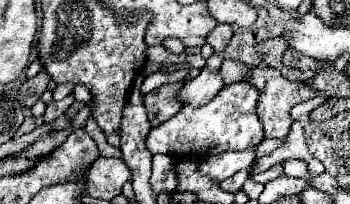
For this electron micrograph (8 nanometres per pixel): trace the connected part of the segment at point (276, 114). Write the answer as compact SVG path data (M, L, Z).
M252 66L252 68L248 68L246 80L260 90L260 98L258 98L256 108L258 108L260 120L264 122L264 138L284 138L290 130L290 124L292 124L292 120L290 120L292 106L318 96L318 92L314 88L310 88L308 84L286 80L278 70L270 68L270 66Z

